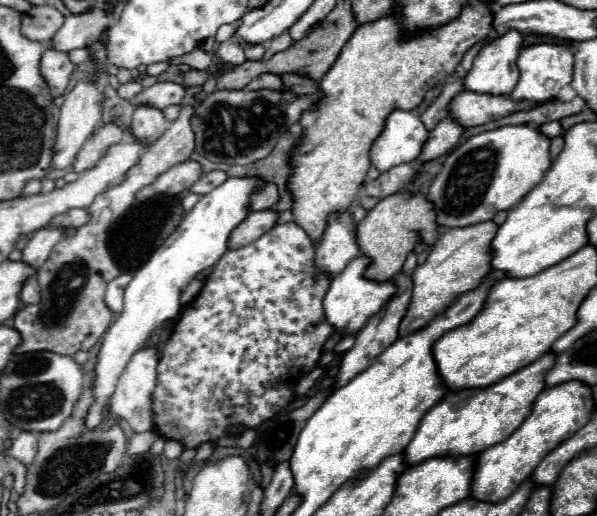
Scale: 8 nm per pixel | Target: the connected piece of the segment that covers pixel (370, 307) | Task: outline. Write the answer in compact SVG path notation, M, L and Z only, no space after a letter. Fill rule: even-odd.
M366 256L354 258L338 276L332 278L330 290L324 296L326 320L344 336L356 334L358 330L362 330L366 320L374 316L386 304L386 300L390 300L390 296L394 296L394 282L386 280L382 284L374 284L374 280L366 280L366 276L362 276L362 272L366 272L366 264L370 264Z

